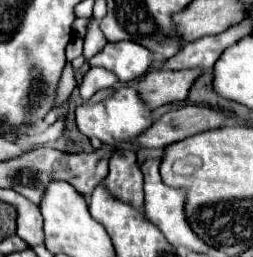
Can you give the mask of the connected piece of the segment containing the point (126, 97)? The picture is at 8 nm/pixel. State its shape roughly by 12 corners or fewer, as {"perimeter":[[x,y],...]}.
{"perimeter":[[135,89],[75,109],[77,127],[103,143],[127,145],[151,111]]}

